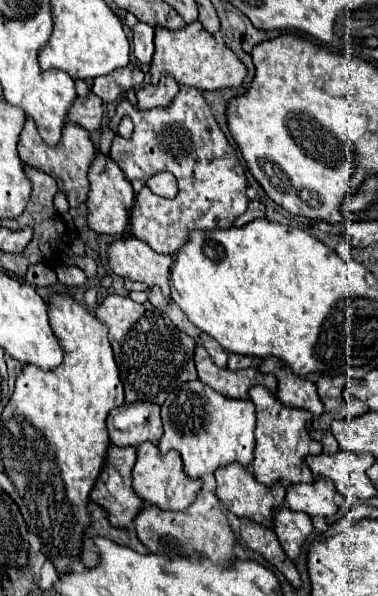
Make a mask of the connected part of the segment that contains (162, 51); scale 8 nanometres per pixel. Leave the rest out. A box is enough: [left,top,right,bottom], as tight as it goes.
[149,21,247,91]

